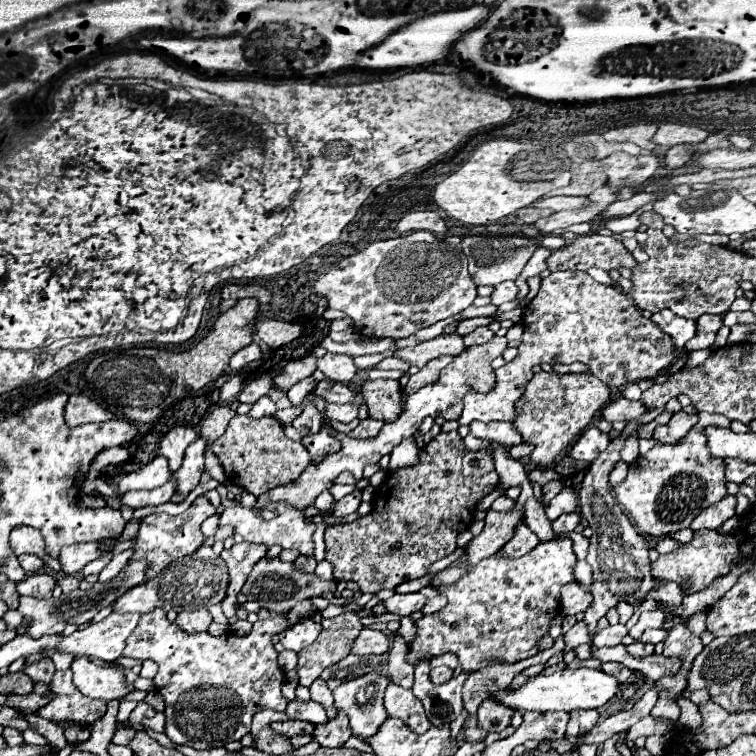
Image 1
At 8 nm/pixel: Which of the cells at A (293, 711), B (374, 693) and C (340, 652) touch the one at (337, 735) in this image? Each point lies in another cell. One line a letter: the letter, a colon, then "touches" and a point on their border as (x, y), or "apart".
A: touches (322, 723)
B: touches (348, 720)
C: apart

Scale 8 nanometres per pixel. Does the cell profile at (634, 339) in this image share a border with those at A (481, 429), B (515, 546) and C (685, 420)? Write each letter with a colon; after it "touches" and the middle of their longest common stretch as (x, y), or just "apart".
A: touches (489, 420)
B: apart
C: apart

